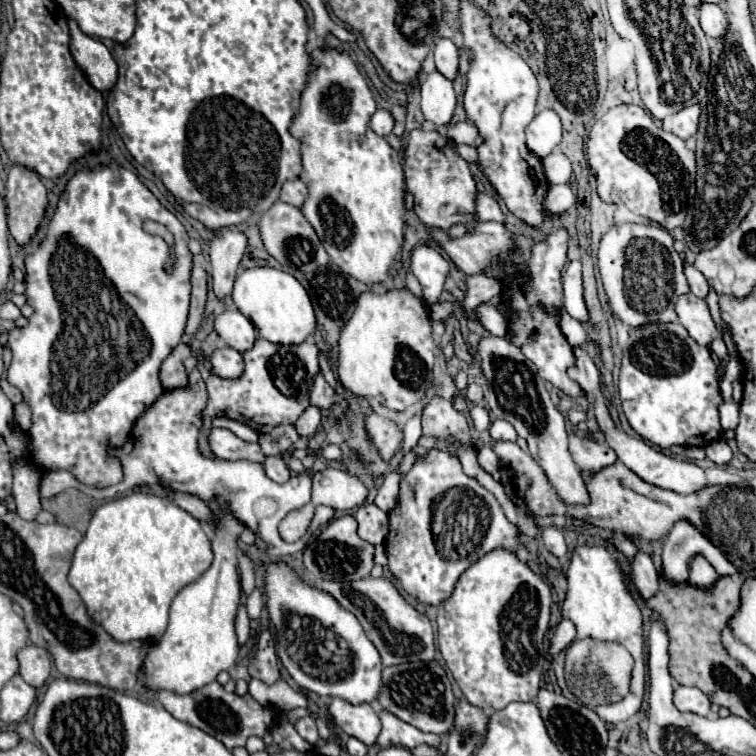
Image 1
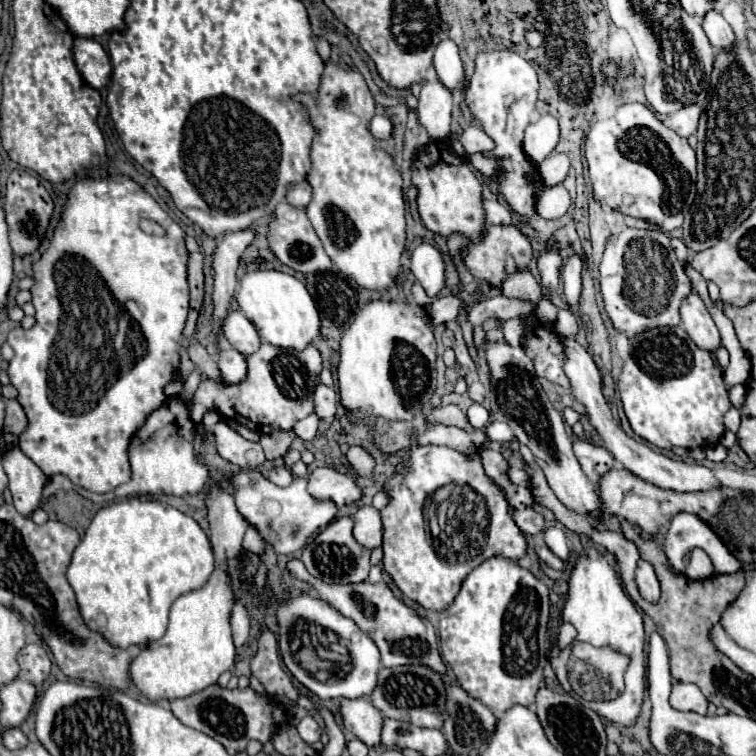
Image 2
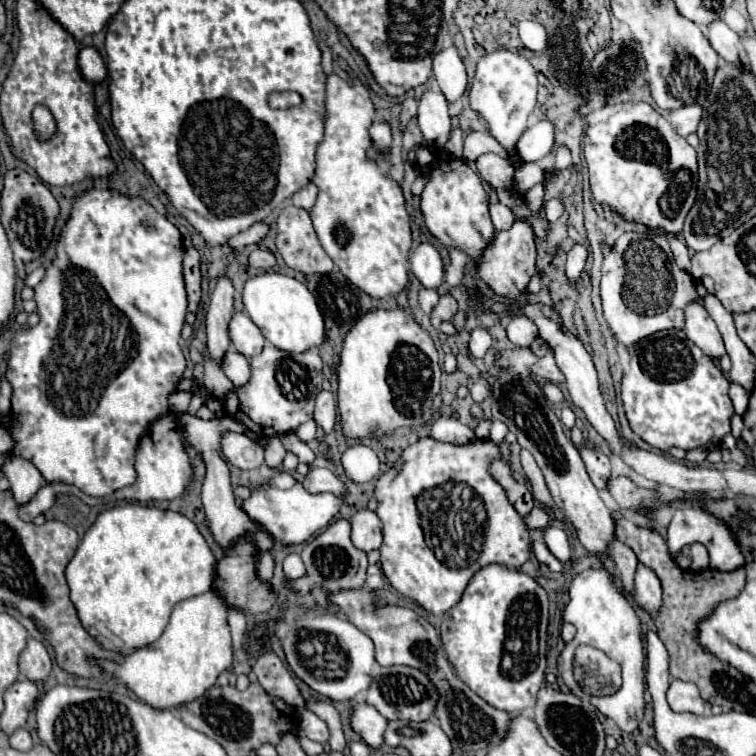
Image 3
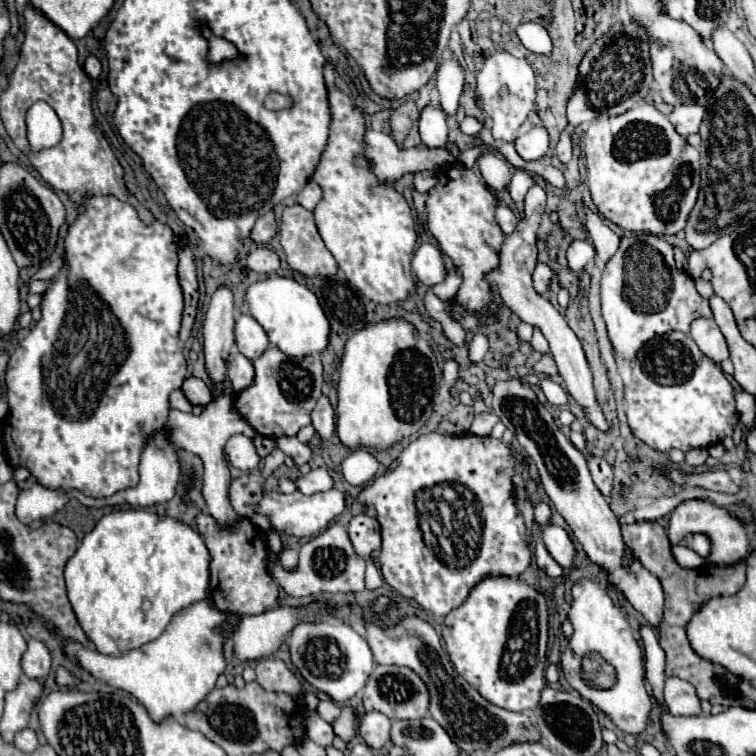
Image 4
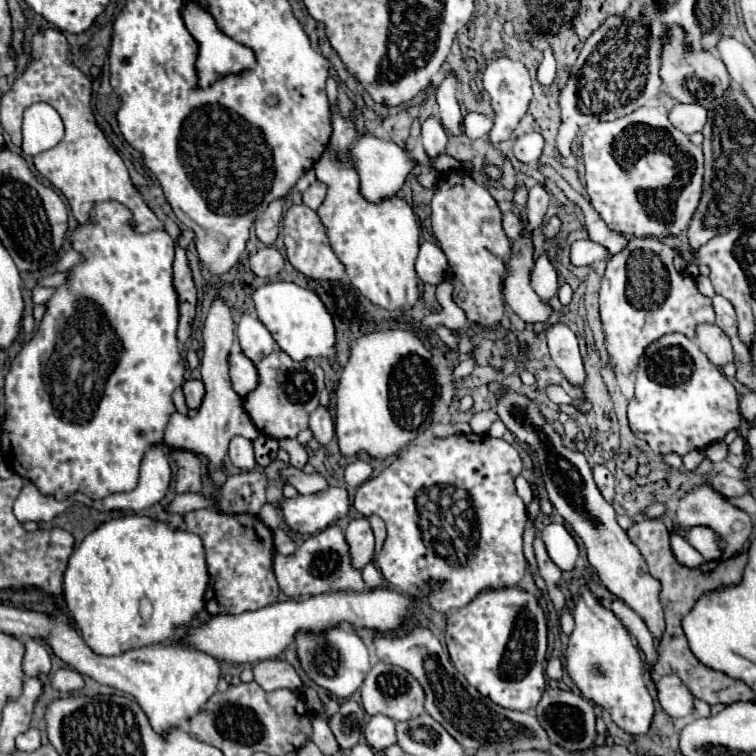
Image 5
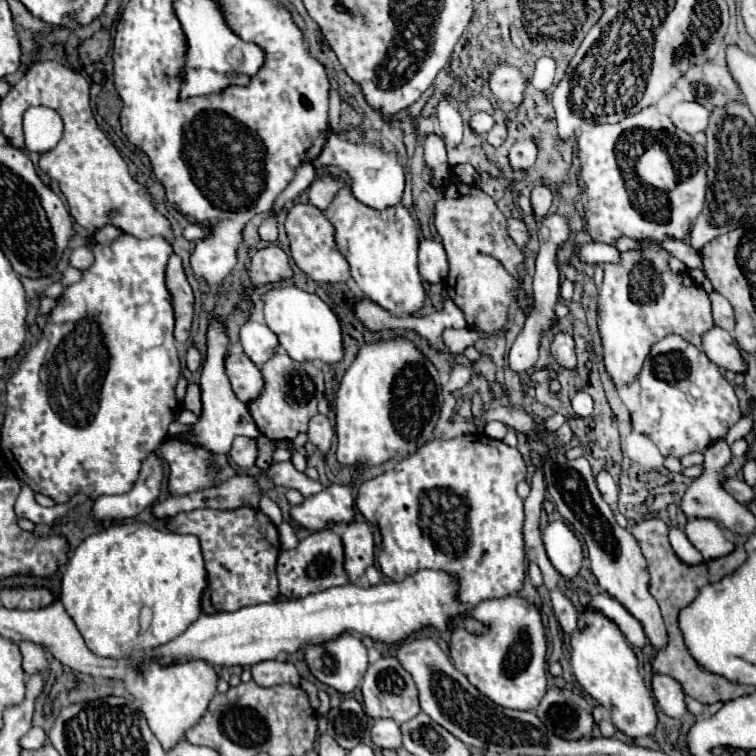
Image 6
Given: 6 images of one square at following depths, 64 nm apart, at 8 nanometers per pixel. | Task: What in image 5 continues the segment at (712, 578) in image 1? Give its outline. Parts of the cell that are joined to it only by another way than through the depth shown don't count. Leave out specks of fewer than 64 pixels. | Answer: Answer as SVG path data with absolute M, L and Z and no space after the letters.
M696 526L690 528L686 532L686 542L690 542L690 546L694 546L706 560L718 560L720 558L720 542L718 536L704 526Z

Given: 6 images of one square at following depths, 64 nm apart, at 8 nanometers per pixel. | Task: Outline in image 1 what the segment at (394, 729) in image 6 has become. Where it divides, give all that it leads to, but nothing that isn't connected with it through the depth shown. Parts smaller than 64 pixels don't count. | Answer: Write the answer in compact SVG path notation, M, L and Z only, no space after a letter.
M330 698L326 708L330 712L332 724L338 730L358 738L360 742L366 742L366 746L376 744L376 738L380 734L380 722L378 714L370 704L354 706L342 698Z

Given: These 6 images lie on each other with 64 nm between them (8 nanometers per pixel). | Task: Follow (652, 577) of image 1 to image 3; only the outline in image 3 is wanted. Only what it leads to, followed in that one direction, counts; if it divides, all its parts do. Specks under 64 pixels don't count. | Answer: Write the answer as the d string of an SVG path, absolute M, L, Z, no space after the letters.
M639 563L634 575L634 600L638 606L642 606L646 612L658 610L662 604L662 588L658 582L658 576L644 564Z

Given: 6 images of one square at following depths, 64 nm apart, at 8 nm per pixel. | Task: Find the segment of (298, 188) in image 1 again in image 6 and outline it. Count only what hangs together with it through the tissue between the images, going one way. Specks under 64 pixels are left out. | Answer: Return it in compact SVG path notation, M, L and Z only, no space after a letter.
M324 176L324 178L316 178L312 182L312 186L308 188L308 202L320 210L324 210L334 194L338 194L338 190L342 188L342 182L336 180L336 178L330 178L330 176Z

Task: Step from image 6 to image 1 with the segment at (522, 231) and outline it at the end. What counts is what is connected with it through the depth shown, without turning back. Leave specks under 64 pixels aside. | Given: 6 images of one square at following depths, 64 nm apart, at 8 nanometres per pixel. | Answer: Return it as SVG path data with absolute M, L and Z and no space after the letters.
M484 192L476 194L476 218L480 222L488 222L488 220L504 222L504 214L500 210L500 204L492 196L488 196Z

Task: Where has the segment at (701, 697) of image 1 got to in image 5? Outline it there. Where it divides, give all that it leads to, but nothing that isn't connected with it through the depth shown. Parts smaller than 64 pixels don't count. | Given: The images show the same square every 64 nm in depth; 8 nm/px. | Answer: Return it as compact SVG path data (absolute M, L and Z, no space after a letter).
M662 676L656 682L656 690L664 712L672 718L694 714L694 696L678 676Z

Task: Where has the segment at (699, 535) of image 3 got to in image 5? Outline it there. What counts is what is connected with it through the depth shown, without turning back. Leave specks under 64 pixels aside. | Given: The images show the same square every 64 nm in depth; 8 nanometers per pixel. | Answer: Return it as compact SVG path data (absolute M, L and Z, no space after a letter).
M706 484L702 488L698 488L698 490L688 492L680 500L680 504L676 508L676 518L674 518L672 532L688 530L688 528L694 528L694 526L708 526L710 530L714 530L714 534L722 542L722 558L724 560L744 552L744 544L748 542L748 536L752 532L752 522L750 522L748 514L744 514L742 510L728 504L716 490L710 490L710 486L706 486Z

